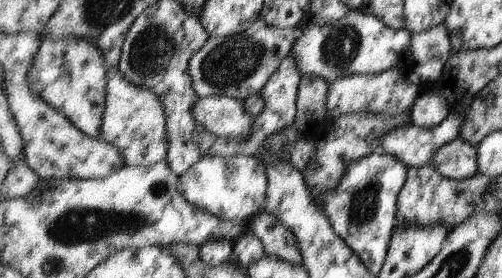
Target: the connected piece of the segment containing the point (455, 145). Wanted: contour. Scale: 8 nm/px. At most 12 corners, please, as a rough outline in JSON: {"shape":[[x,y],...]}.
{"shape":[[457,138],[433,165],[448,179],[478,174],[478,149]]}

